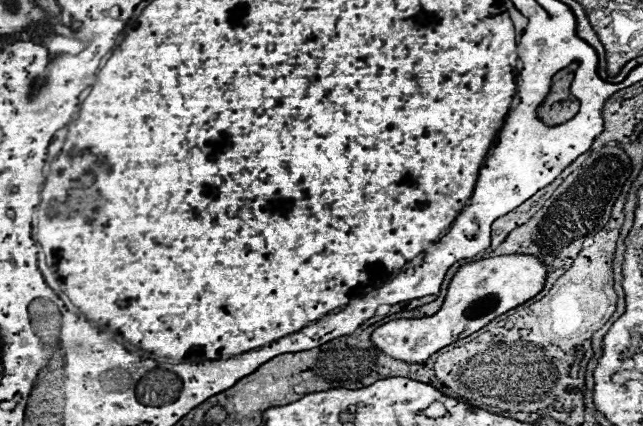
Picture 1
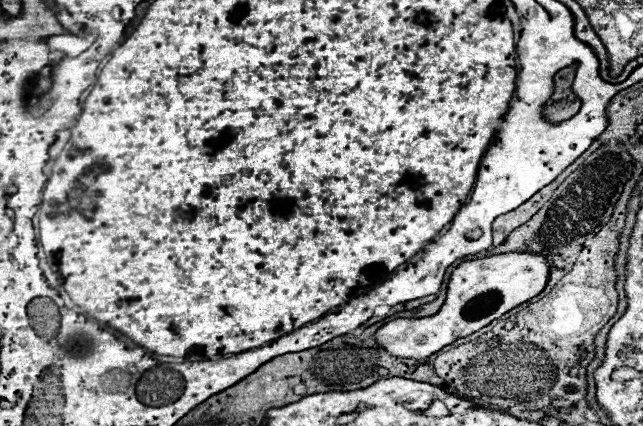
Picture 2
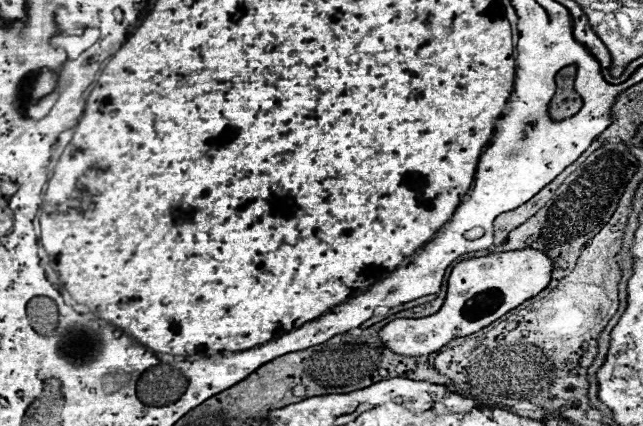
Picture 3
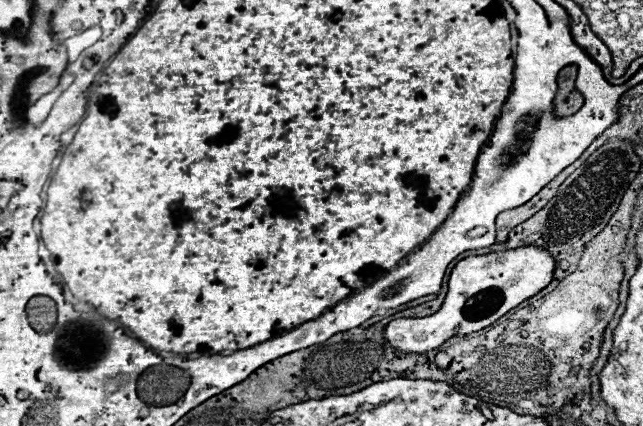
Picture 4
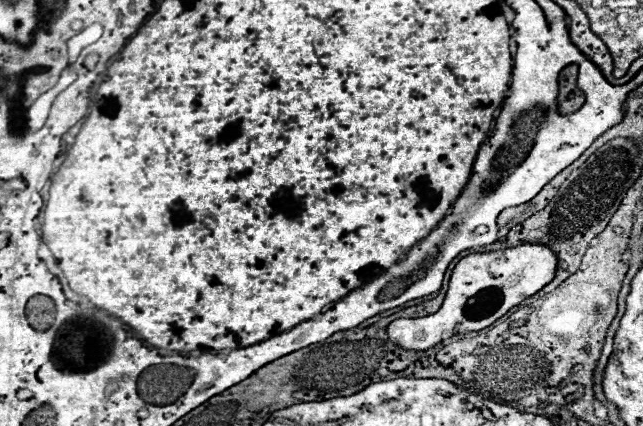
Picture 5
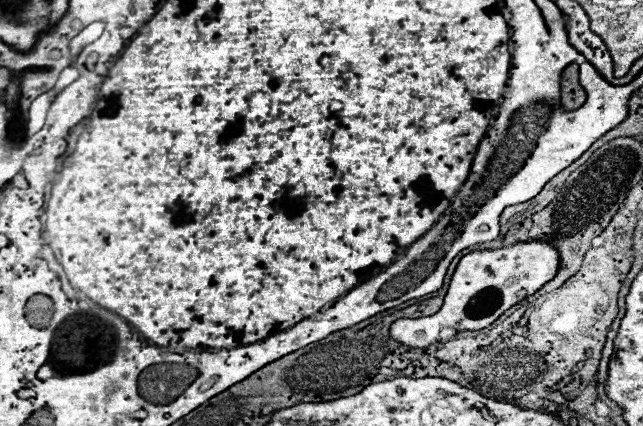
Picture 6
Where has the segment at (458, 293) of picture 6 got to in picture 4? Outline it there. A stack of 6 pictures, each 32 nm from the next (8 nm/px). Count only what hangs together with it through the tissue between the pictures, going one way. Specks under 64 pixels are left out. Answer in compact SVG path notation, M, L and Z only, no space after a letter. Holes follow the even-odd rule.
M520 246L482 256L468 256L454 266L448 280L446 300L436 314L424 318L392 320L386 326L384 336L400 352L430 352L442 346L452 336L466 336L490 326L508 310L538 294L552 282L554 266L554 256L540 246Z

